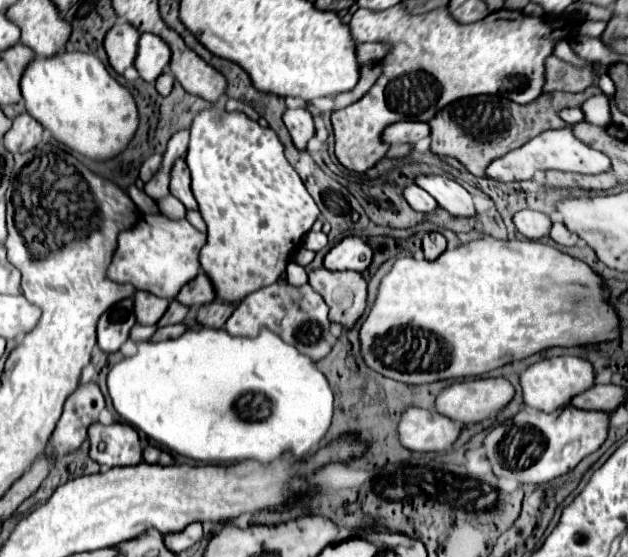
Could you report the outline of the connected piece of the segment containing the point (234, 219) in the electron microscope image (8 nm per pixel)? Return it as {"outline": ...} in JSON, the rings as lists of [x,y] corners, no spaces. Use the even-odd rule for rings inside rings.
{"outline":[[[210,108],[196,116],[190,128],[186,164],[192,172],[192,192],[198,200],[198,210],[208,224],[208,242],[200,250],[200,266],[212,282],[216,300],[238,304],[248,294],[280,278],[290,256],[302,246],[304,234],[308,234],[318,220],[320,210],[298,172],[288,164],[276,132],[272,128],[262,128],[242,112]]]}

